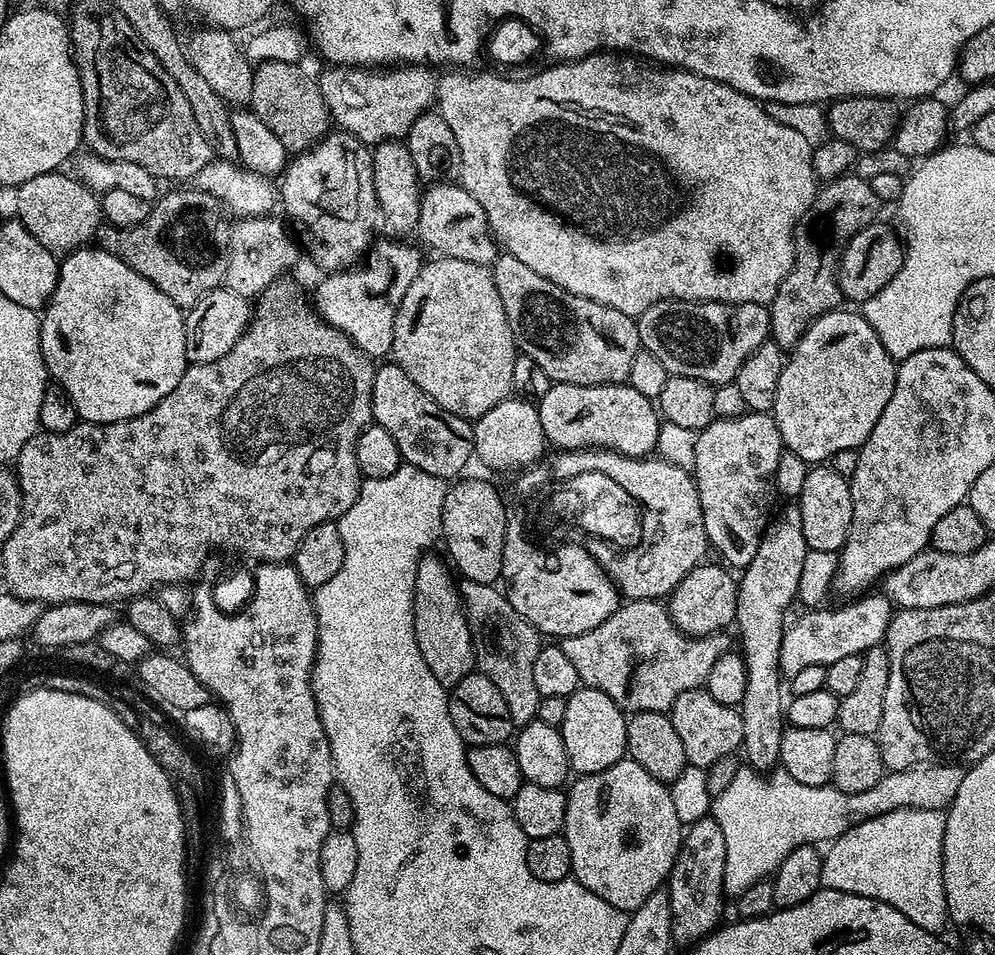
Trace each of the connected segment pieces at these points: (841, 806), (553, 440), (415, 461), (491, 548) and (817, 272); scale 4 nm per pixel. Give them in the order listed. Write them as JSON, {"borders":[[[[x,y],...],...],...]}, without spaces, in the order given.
{"borders":[[[[922,764],[901,772],[885,771],[882,779],[874,786],[870,786],[870,790],[862,790],[862,794],[846,794],[833,788],[831,783],[822,786],[802,786],[802,782],[790,778],[790,774],[783,770],[761,774],[749,766],[740,766],[722,794],[714,797],[710,809],[712,819],[718,822],[718,826],[722,826],[722,834],[726,834],[728,839],[724,875],[725,893],[732,898],[740,897],[758,881],[769,879],[777,866],[784,861],[786,854],[790,854],[790,850],[803,844],[819,845],[820,840],[824,840],[823,842],[837,840],[842,834],[846,834],[846,830],[850,830],[853,824],[878,818],[878,814],[902,808],[947,809],[954,794],[958,794],[958,786],[962,786],[964,774],[965,769],[958,764]]],[[[628,383],[553,384],[538,401],[544,439],[553,449],[610,448],[624,456],[642,456],[656,452],[662,417],[657,405],[647,400]]],[[[384,362],[377,367],[372,387],[372,419],[382,430],[387,430],[390,438],[398,442],[400,459],[410,466],[418,466],[418,470],[426,470],[426,474],[452,482],[461,475],[460,472],[474,456],[474,424],[460,416],[450,414],[450,410],[442,410],[426,390],[422,390],[394,362]]],[[[460,478],[449,487],[446,498],[442,502],[442,544],[448,547],[447,559],[454,565],[455,571],[470,582],[495,585],[502,577],[502,550],[506,542],[506,530],[510,513],[504,509],[504,500],[495,486],[488,480],[464,480]]],[[[845,174],[836,177],[834,180],[827,181],[817,191],[816,201],[813,202],[812,208],[807,216],[803,216],[799,224],[796,225],[796,253],[794,254],[794,262],[792,263],[790,274],[786,274],[782,286],[778,286],[778,294],[774,294],[770,305],[772,318],[772,327],[770,329],[771,343],[777,344],[779,348],[785,350],[795,348],[804,331],[818,317],[841,307],[840,283],[836,277],[840,266],[840,256],[844,252],[844,246],[847,244],[848,239],[855,232],[877,223],[879,216],[876,215],[879,214],[880,208],[882,208],[882,201],[878,198],[878,194],[874,194],[871,183],[853,174]]]]}

